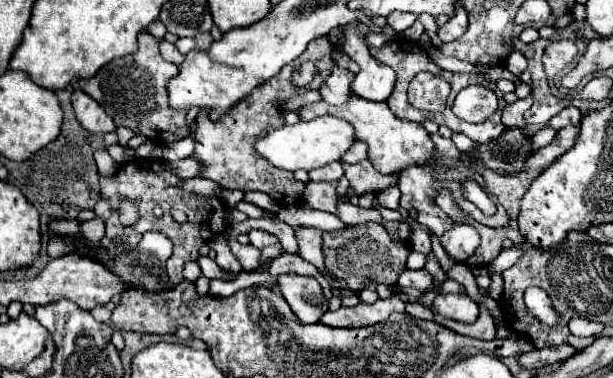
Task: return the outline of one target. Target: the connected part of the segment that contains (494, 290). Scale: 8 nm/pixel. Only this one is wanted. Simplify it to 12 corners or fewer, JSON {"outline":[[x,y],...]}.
{"outline":[[491,275],[487,293],[495,301],[503,295],[503,277]]}

